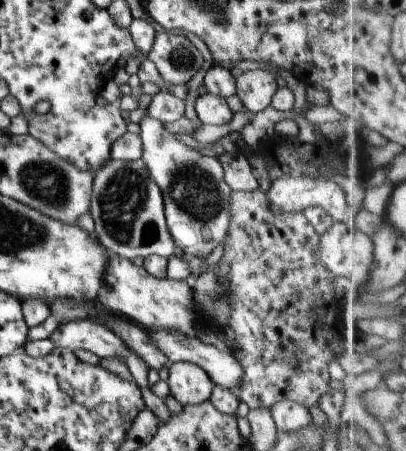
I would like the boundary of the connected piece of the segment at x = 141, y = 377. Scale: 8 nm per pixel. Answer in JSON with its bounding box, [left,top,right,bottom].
[50,320,172,422]

